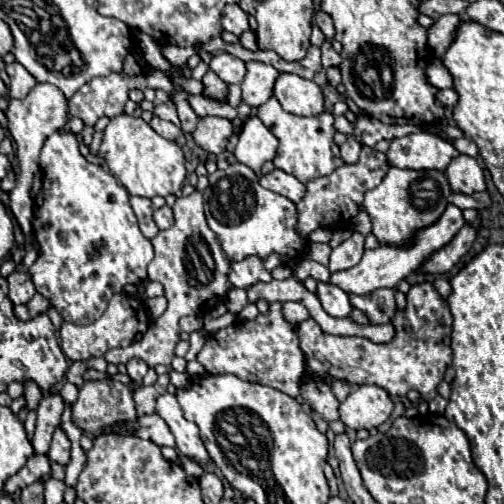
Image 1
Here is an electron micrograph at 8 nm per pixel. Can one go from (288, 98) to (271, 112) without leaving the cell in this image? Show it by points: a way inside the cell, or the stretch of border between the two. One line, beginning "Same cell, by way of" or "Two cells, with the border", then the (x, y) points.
Two cells, with the border (273, 97), (279, 101), (285, 112), (290, 112), (295, 116), (313, 117), (326, 112)

